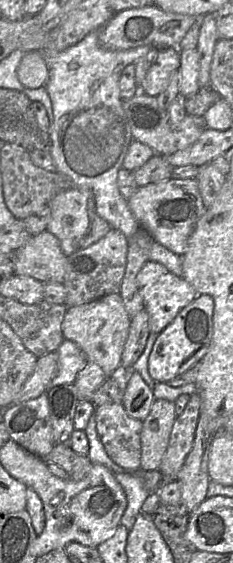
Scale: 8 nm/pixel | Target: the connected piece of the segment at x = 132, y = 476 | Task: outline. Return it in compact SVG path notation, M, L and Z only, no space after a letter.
M116 473L115 479L121 485L126 496L126 508L121 516L120 525L128 531L133 527L137 515L141 512L141 506L150 494L142 479L135 473Z

